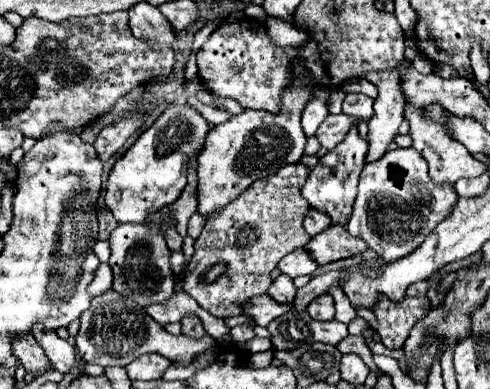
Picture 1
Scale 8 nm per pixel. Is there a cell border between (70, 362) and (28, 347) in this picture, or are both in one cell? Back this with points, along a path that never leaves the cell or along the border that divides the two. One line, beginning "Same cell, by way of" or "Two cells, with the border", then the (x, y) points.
Two cells, with the border (29, 333), (36, 339), (41, 349), (44, 349), (46, 356), (51, 362), (51, 368)

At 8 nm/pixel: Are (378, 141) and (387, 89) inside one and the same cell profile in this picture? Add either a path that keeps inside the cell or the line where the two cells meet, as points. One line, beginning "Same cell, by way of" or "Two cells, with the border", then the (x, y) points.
Same cell, by way of (383, 115)

